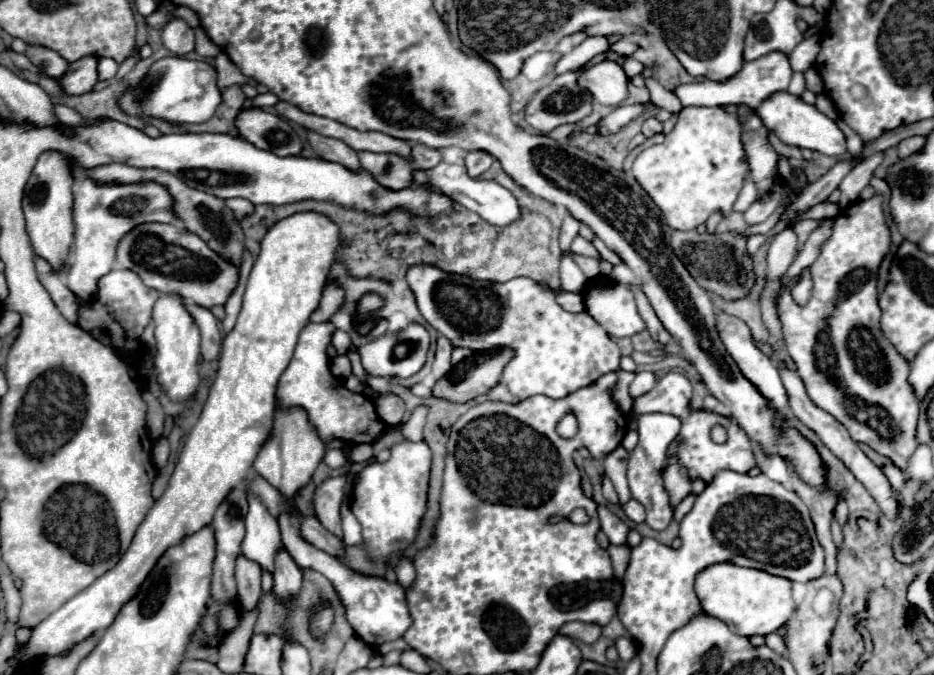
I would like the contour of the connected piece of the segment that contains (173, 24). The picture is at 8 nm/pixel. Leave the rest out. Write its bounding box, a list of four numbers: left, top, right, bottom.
[162,20,186,56]

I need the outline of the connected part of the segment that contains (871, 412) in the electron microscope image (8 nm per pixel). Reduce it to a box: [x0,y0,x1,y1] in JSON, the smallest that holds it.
[778,194,918,468]

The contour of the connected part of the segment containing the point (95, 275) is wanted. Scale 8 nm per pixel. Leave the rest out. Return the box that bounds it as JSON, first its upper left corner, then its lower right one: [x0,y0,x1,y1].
[66,178,178,300]

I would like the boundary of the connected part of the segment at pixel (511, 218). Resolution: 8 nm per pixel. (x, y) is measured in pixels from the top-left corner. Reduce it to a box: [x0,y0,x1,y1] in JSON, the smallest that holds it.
[424,158,522,226]

